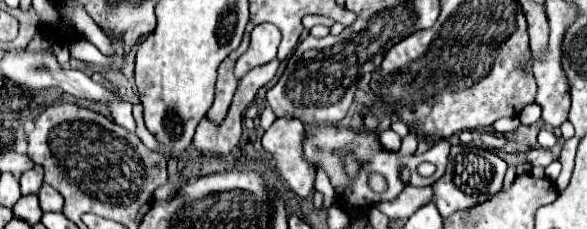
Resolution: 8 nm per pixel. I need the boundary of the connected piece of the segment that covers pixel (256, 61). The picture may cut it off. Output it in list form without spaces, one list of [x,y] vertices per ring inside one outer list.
[[[258,24],[252,30],[248,50],[236,62],[236,68],[234,68],[236,78],[242,78],[248,70],[256,66],[264,66],[266,62],[274,60],[278,44],[280,44],[278,28],[274,24]]]

